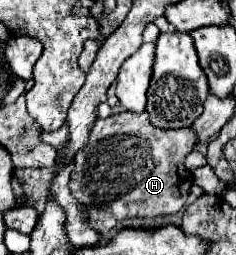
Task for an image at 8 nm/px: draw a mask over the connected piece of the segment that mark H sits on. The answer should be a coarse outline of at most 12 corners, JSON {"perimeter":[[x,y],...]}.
{"perimeter":[[93,124],[69,188],[89,224],[177,214],[193,128]]}

